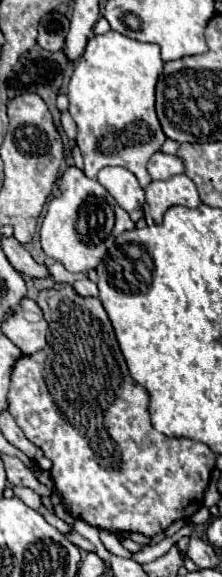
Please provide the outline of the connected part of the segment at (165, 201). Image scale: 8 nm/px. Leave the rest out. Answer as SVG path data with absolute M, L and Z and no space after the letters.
M178 174L170 180L152 180L144 192L150 216L156 224L162 224L162 216L170 206L180 204L186 208L196 208L200 204L196 184L186 174Z

